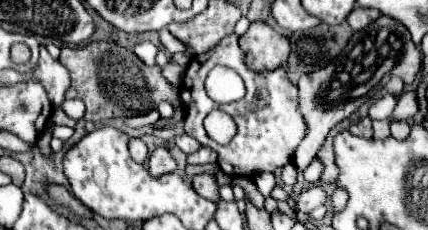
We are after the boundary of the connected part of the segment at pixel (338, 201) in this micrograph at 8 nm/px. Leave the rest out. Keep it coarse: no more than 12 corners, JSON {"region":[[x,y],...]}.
{"region":[[345,189],[331,195],[333,213],[341,211],[349,199]]}

